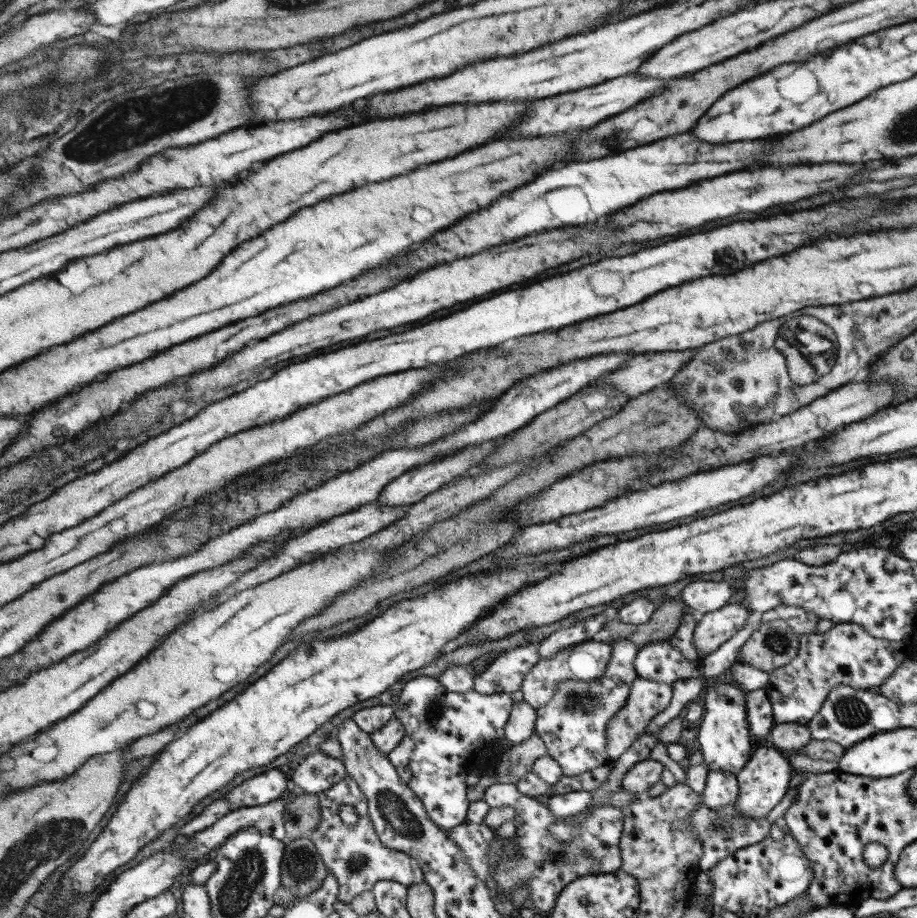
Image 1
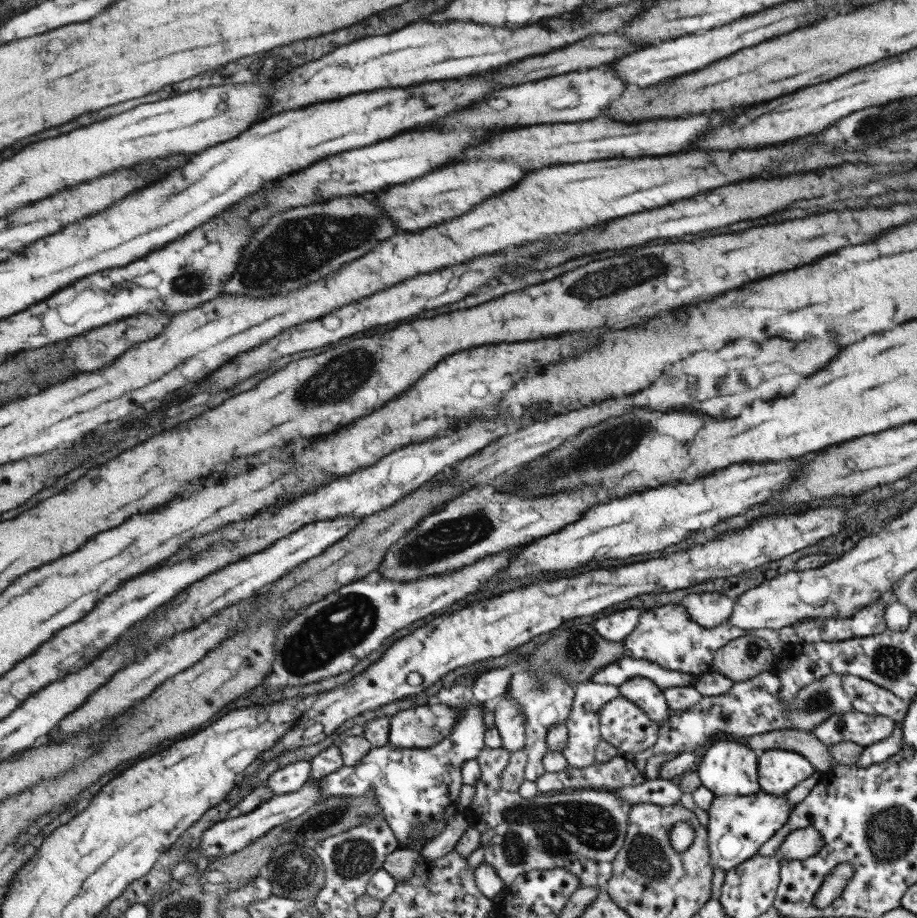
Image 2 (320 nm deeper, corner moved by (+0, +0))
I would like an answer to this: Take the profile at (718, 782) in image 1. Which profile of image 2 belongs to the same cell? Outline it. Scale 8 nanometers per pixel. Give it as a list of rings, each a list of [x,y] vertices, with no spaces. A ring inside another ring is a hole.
[[[760,791],[748,796],[714,797],[707,809],[706,826],[711,868],[720,868],[727,872],[743,860],[751,858],[759,846],[786,823],[791,810],[785,796],[781,794],[771,796]]]

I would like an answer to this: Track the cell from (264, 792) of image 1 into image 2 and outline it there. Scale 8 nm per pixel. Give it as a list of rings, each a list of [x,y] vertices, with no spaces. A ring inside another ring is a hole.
[[[300,761],[274,772],[266,785],[270,786],[275,796],[279,796],[301,790],[311,778],[312,770],[310,762]]]

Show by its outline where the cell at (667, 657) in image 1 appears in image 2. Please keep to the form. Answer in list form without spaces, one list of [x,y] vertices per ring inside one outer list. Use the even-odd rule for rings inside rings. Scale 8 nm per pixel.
[[[634,676],[618,686],[618,696],[638,706],[651,720],[661,725],[668,718],[668,706],[662,689],[648,678]]]

